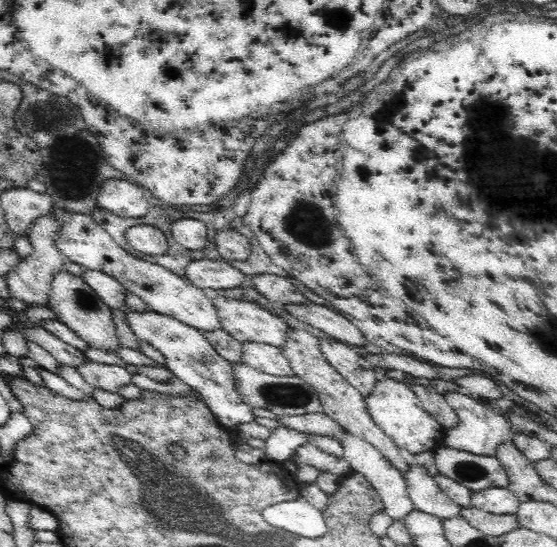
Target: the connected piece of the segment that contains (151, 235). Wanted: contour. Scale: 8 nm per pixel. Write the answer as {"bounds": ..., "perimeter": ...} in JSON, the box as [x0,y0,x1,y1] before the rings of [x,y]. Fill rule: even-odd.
{"bounds":[125,225,169,257],"perimeter":[[[134,225],[125,231],[125,240],[143,257],[160,256],[169,249],[166,236],[151,225]]]}

